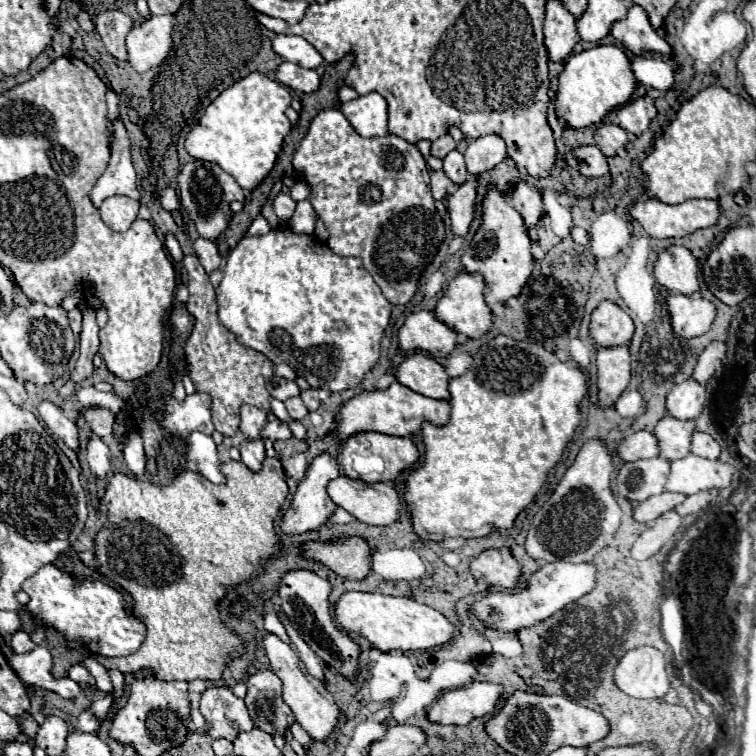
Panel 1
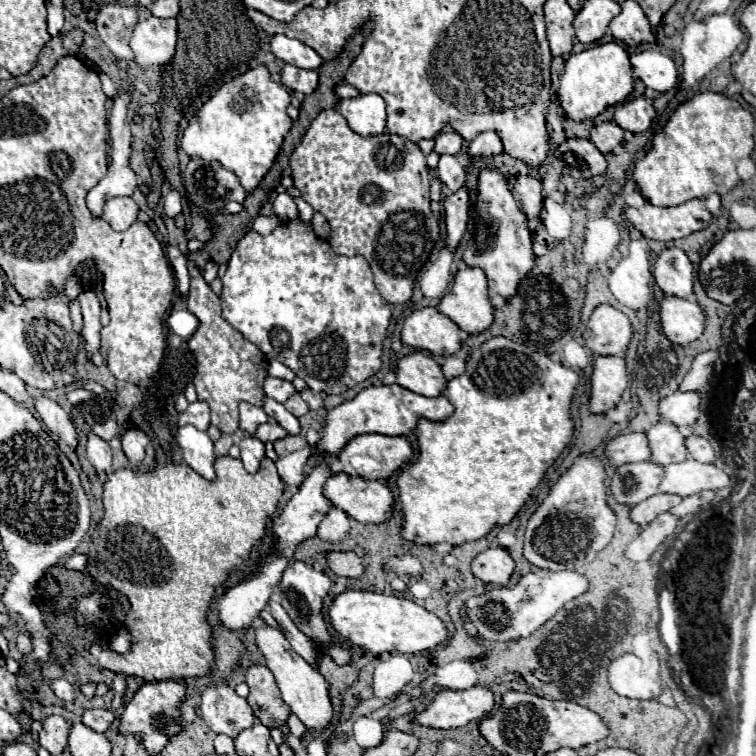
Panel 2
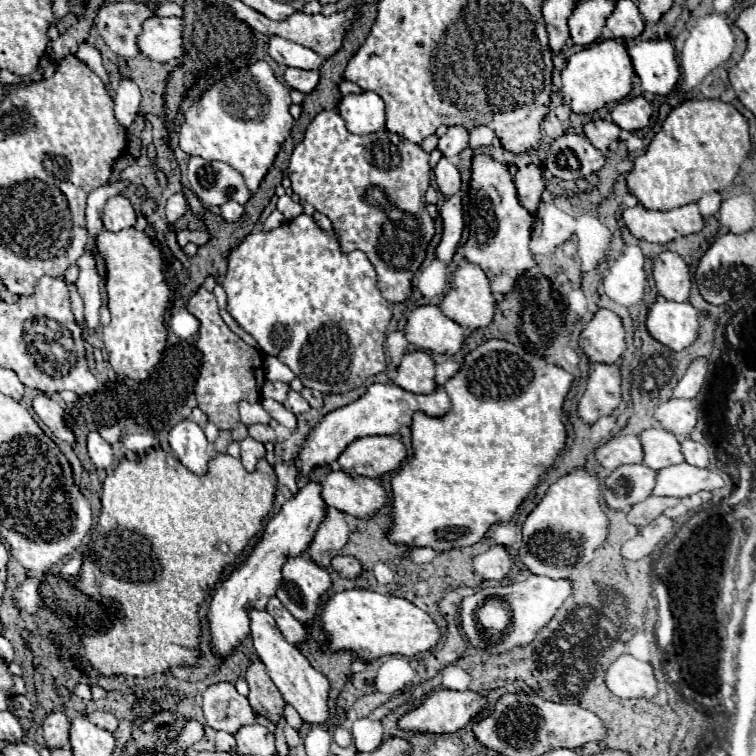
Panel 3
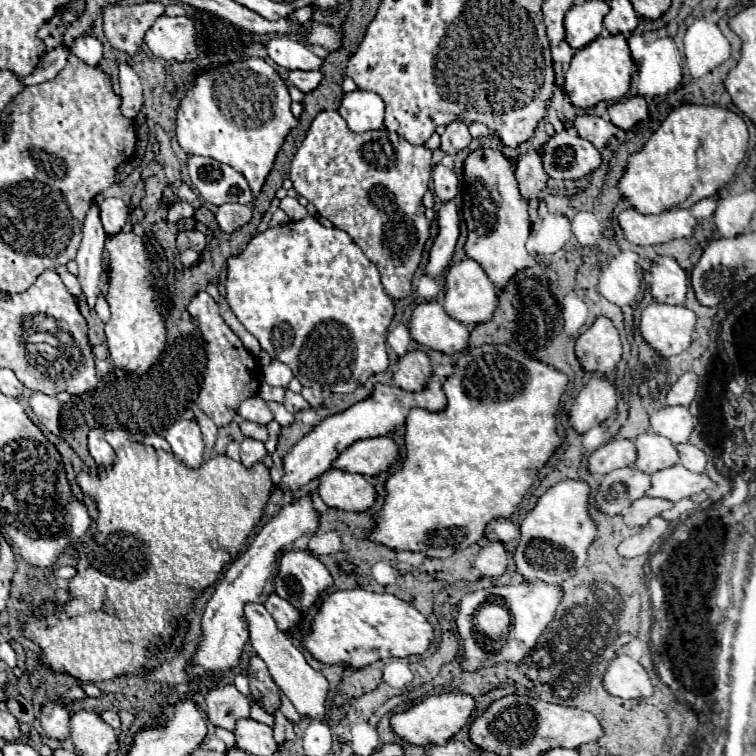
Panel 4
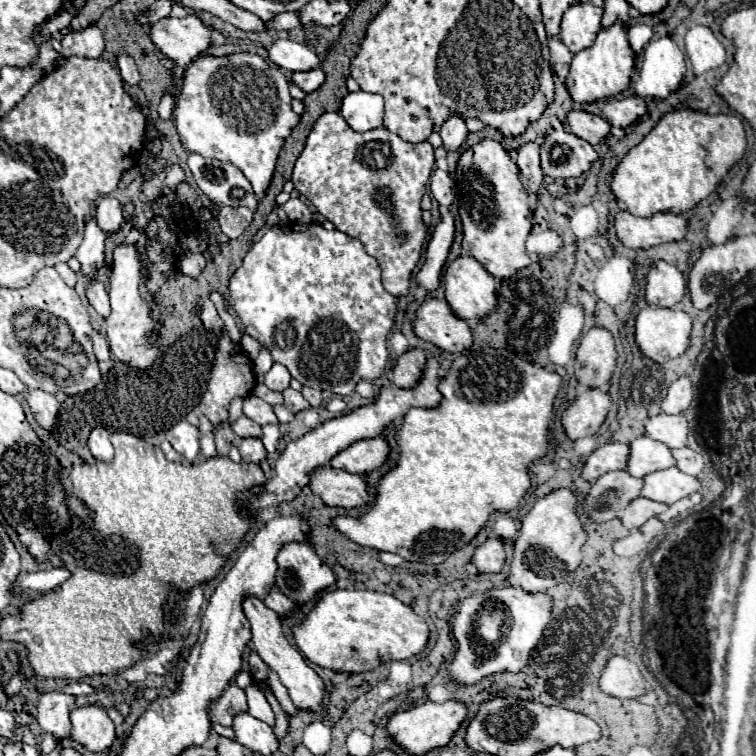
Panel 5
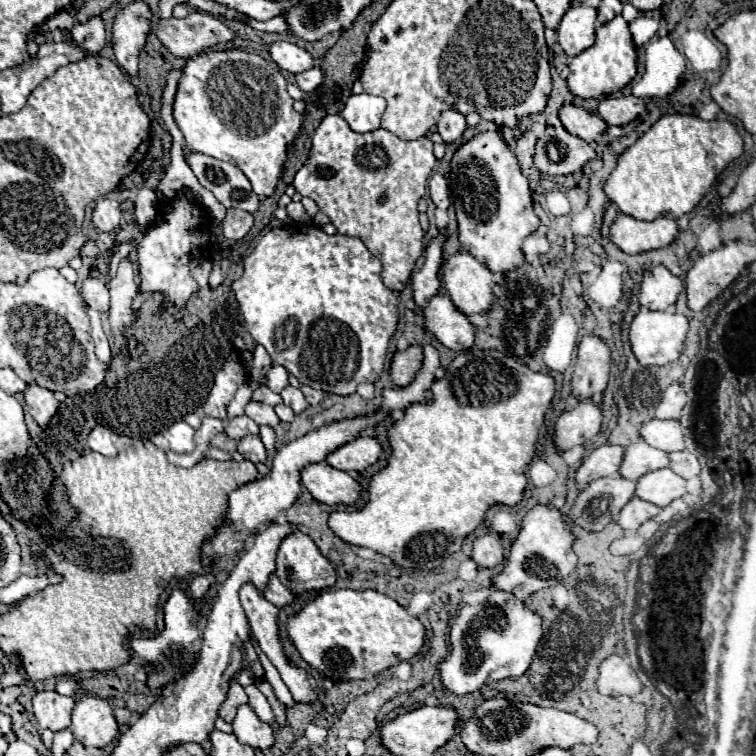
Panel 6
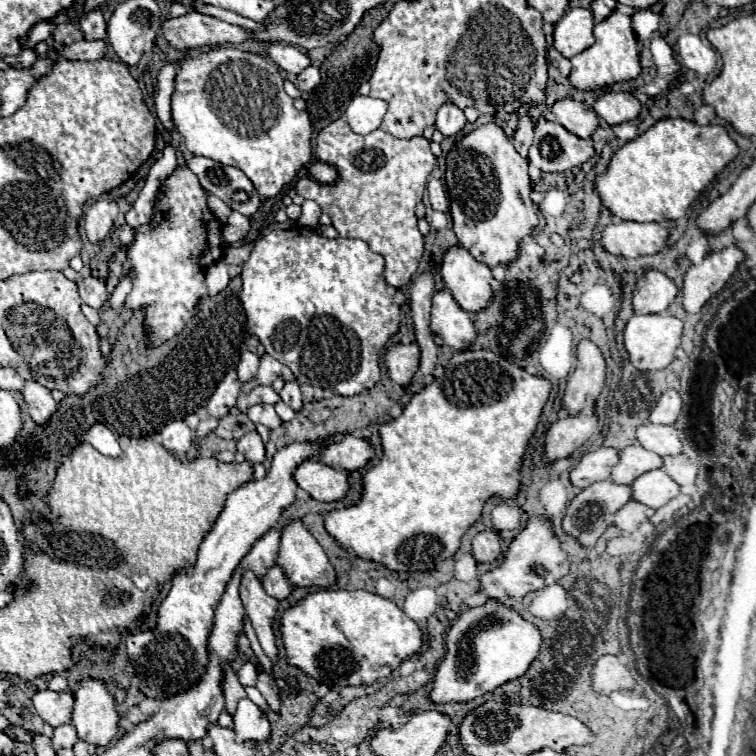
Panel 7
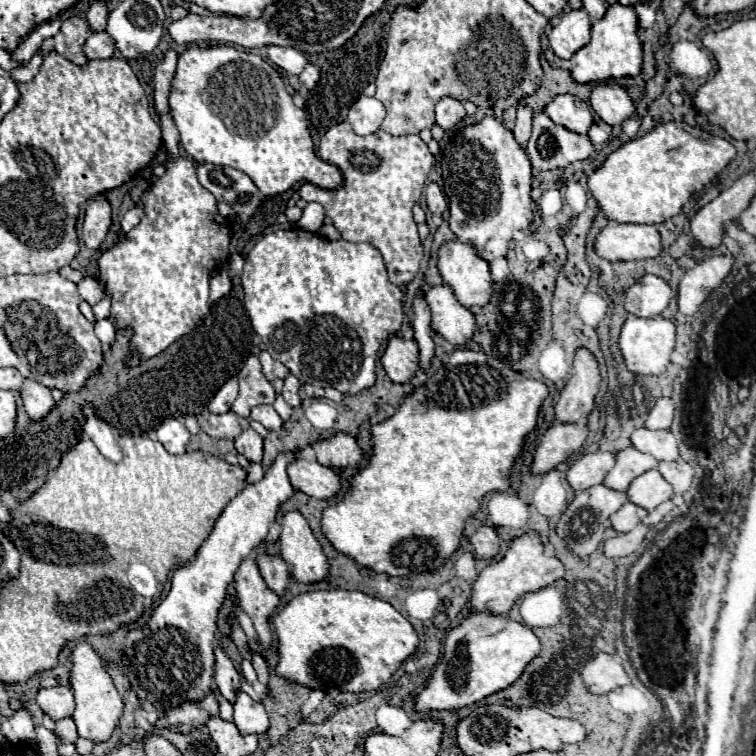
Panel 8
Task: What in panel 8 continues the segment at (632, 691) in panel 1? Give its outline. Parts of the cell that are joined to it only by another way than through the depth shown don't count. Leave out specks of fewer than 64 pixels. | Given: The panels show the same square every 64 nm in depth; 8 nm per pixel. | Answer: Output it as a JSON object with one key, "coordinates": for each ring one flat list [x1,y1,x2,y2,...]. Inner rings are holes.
{"coordinates":[[604,652,586,662,584,670,580,672,580,678,594,694,608,694,614,688,630,684,630,678,624,672,622,664,616,660,616,656]]}

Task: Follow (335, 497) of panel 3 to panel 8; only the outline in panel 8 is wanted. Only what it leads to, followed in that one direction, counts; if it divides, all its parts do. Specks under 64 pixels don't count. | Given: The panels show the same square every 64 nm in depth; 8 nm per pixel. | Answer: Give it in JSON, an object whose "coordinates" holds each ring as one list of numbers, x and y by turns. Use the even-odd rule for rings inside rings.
{"coordinates":[[296,458,288,464,288,476,290,476,290,484,312,496,312,498,330,498,334,494,340,492,340,478,332,468,326,468,322,464,318,464,316,460,304,460,304,458]]}

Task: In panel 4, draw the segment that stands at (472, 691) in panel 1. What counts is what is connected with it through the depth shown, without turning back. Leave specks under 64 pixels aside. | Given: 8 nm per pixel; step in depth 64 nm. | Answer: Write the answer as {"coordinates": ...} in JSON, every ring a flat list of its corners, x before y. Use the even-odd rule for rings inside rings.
{"coordinates":[[442,692,428,696,424,702,408,708,406,712,394,714,390,724,392,730,412,746,430,746,430,744,446,744,472,716,474,698,458,692]]}

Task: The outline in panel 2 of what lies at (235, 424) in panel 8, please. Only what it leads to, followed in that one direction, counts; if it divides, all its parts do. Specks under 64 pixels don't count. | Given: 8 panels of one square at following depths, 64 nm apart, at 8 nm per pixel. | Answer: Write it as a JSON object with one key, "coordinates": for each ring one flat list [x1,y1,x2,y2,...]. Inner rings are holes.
{"coordinates":[[266,422,266,424,260,424,258,426,258,430,256,430,254,436,258,440,262,440,262,442,274,442,278,438,284,438,286,436,286,430,280,424,276,424,276,422]]}

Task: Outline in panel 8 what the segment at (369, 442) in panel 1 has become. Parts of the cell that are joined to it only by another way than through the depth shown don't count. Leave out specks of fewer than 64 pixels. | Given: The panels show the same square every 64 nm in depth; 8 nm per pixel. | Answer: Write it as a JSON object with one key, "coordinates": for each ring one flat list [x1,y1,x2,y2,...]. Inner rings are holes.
{"coordinates":[[336,432,328,438,320,438,312,444,312,448,316,452,316,460,328,468,358,466,362,460,362,450,356,444,356,438,344,432]]}

